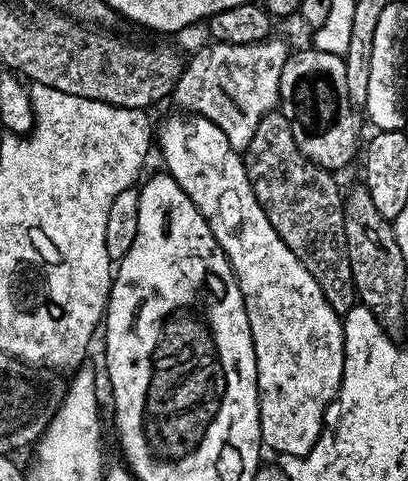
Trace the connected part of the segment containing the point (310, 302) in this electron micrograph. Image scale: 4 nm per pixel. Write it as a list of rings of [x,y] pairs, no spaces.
[[[176,112],[161,122],[156,131],[156,145],[161,145],[164,169],[191,196],[195,208],[207,220],[219,248],[227,256],[245,301],[247,320],[251,324],[251,340],[255,348],[257,365],[257,399],[261,417],[261,440],[266,447],[278,450],[278,455],[304,458],[319,440],[325,415],[332,407],[341,381],[345,363],[345,328],[342,315],[336,314],[327,304],[325,294],[315,284],[315,276],[303,268],[299,256],[283,244],[279,232],[271,228],[271,220],[257,203],[255,192],[245,171],[245,159],[231,148],[225,130],[202,114]]]

